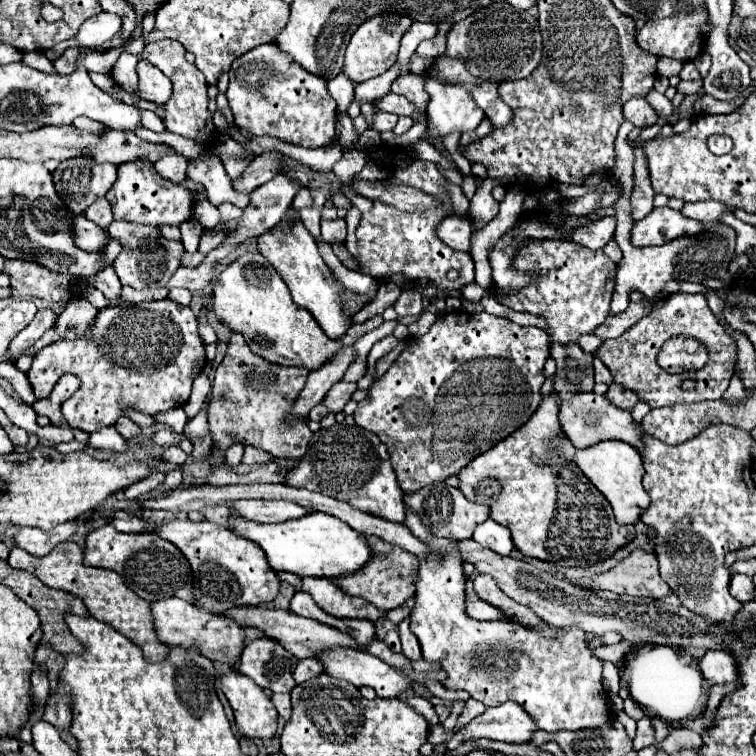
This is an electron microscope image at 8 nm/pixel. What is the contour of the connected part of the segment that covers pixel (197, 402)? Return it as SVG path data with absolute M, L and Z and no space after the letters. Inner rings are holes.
M200 373L196 379L194 379L194 387L192 387L192 395L188 399L188 403L184 405L184 411L188 417L194 417L198 413L198 409L202 407L202 403L206 403L208 399L208 393L210 393L210 379L206 373Z

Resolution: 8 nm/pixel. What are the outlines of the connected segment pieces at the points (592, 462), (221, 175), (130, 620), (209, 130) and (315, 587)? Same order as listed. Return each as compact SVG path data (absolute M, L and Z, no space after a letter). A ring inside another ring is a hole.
M600 441L600 443L594 443L592 447L578 449L572 461L598 487L598 491L604 493L604 497L610 501L618 523L628 525L628 523L638 521L640 511L648 507L650 497L642 487L644 465L642 465L642 459L640 459L640 453L636 447L632 447L624 441Z
M216 155L190 161L186 175L206 187L208 199L216 207L224 201L230 201L240 209L246 209L250 205L250 197L246 193L238 193L232 189L230 179Z
M74 541L60 543L52 549L50 555L44 555L44 557L34 557L18 547L12 547L8 563L16 569L24 569L24 571L36 575L44 585L48 585L52 589L64 589L72 595L78 595L86 603L92 617L110 623L116 631L126 635L132 643L142 647L144 657L148 661L164 659L166 647L156 637L156 631L152 625L152 615L150 615L150 603L140 599L132 589L128 589L124 585L124 581L120 579L120 575L116 575L116 571L84 565L84 549L78 543L74 543Z
M162 39L162 41L146 43L146 47L138 55L138 59L156 65L168 79L172 79L172 85L174 85L172 97L168 99L168 103L162 105L162 109L164 109L162 121L164 121L166 129L170 133L176 133L182 137L192 137L200 145L208 145L208 143L218 139L218 133L216 133L216 127L212 121L212 113L208 109L208 93L206 93L208 83L206 83L202 71L196 69L194 63L186 61L184 53L186 53L186 49L178 41Z
M304 577L302 589L312 595L312 599L330 615L334 617L346 617L346 619L368 619L378 621L380 611L372 607L372 603L350 597L344 591L340 591L330 579L324 577Z

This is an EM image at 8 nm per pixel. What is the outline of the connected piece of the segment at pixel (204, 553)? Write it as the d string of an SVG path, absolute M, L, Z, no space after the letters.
M190 519L160 521L156 523L154 533L174 543L188 559L194 575L194 605L198 609L208 611L212 615L224 615L234 605L258 607L276 599L280 579L274 571L268 569L266 555L256 543L242 539L208 519L202 519L198 523Z

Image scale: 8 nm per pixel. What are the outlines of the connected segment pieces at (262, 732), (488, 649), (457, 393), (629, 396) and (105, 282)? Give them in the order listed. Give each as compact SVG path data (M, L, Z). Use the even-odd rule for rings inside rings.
M238 671L222 675L222 689L234 709L236 727L248 739L272 739L278 713L268 695Z
M406 507L404 527L434 551L426 559L418 557L416 603L410 613L410 629L420 641L422 657L438 661L448 673L444 687L466 689L488 707L512 699L548 733L596 729L610 723L612 711L602 687L602 661L586 647L582 629L568 627L556 639L546 639L520 623L476 621L468 617L464 607L464 561L460 559L456 541L432 535L410 507ZM496 661L516 661L516 665L510 663L508 669L512 671L508 677L500 677Z
M464 309L444 313L426 335L412 337L394 365L372 383L368 399L360 401L354 411L354 421L386 443L400 487L414 493L424 485L458 475L474 457L492 449L532 417L542 401L540 387L546 379L542 371L548 357L550 341L538 327L522 327L490 313L469 315L466 322Z
M612 383L612 385L610 385L610 389L608 389L606 397L608 397L608 401L610 401L610 403L614 403L616 407L626 409L626 411L630 411L630 409L638 403L638 397L636 397L632 391L628 391L628 389L624 389L624 387L616 385L616 383Z
M106 267L102 269L96 277L96 289L100 289L104 293L104 297L108 299L108 305L124 305L126 301L120 297L120 291L122 291L122 283L118 281L116 273L112 267Z

